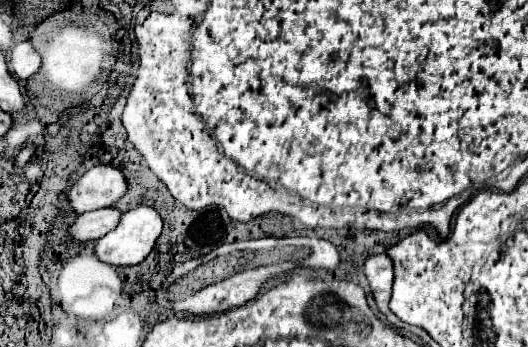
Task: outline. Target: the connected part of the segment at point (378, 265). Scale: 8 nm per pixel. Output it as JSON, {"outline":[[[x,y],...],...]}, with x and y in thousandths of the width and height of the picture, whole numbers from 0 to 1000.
{"outline":[[[710,732],[699,738],[688,761],[688,784],[699,807],[706,859],[714,870],[714,888],[725,905],[737,905],[737,847],[741,847],[741,818],[744,818],[744,761],[733,732]]]}

